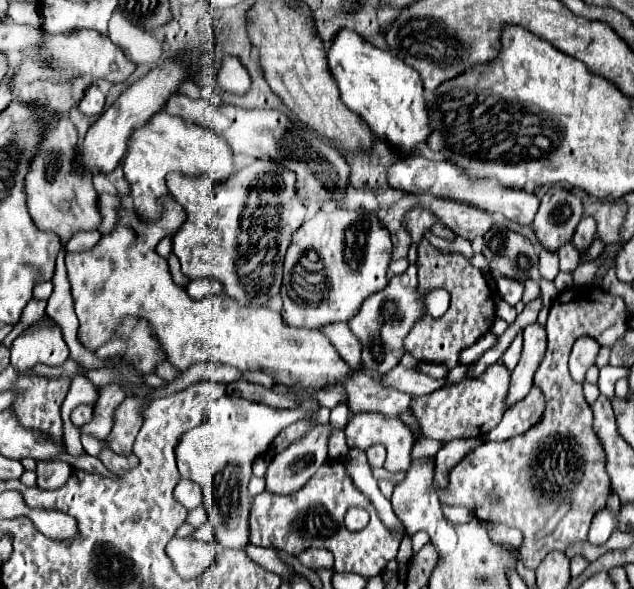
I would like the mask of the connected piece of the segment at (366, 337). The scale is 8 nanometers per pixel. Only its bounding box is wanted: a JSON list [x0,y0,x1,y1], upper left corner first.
[349,263,449,373]

